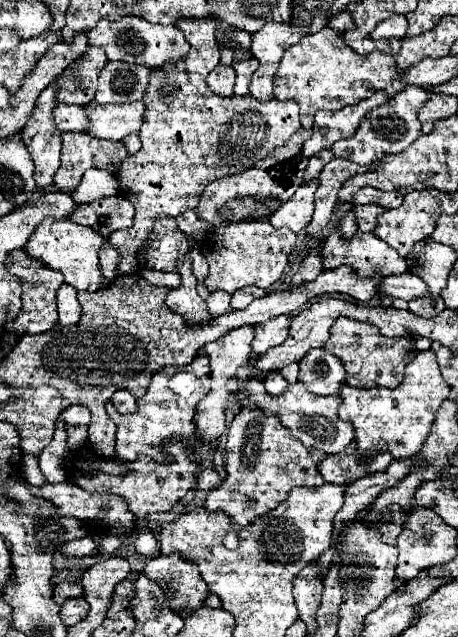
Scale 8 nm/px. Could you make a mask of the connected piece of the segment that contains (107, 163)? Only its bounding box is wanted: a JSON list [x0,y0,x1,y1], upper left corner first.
[54,132,128,192]

